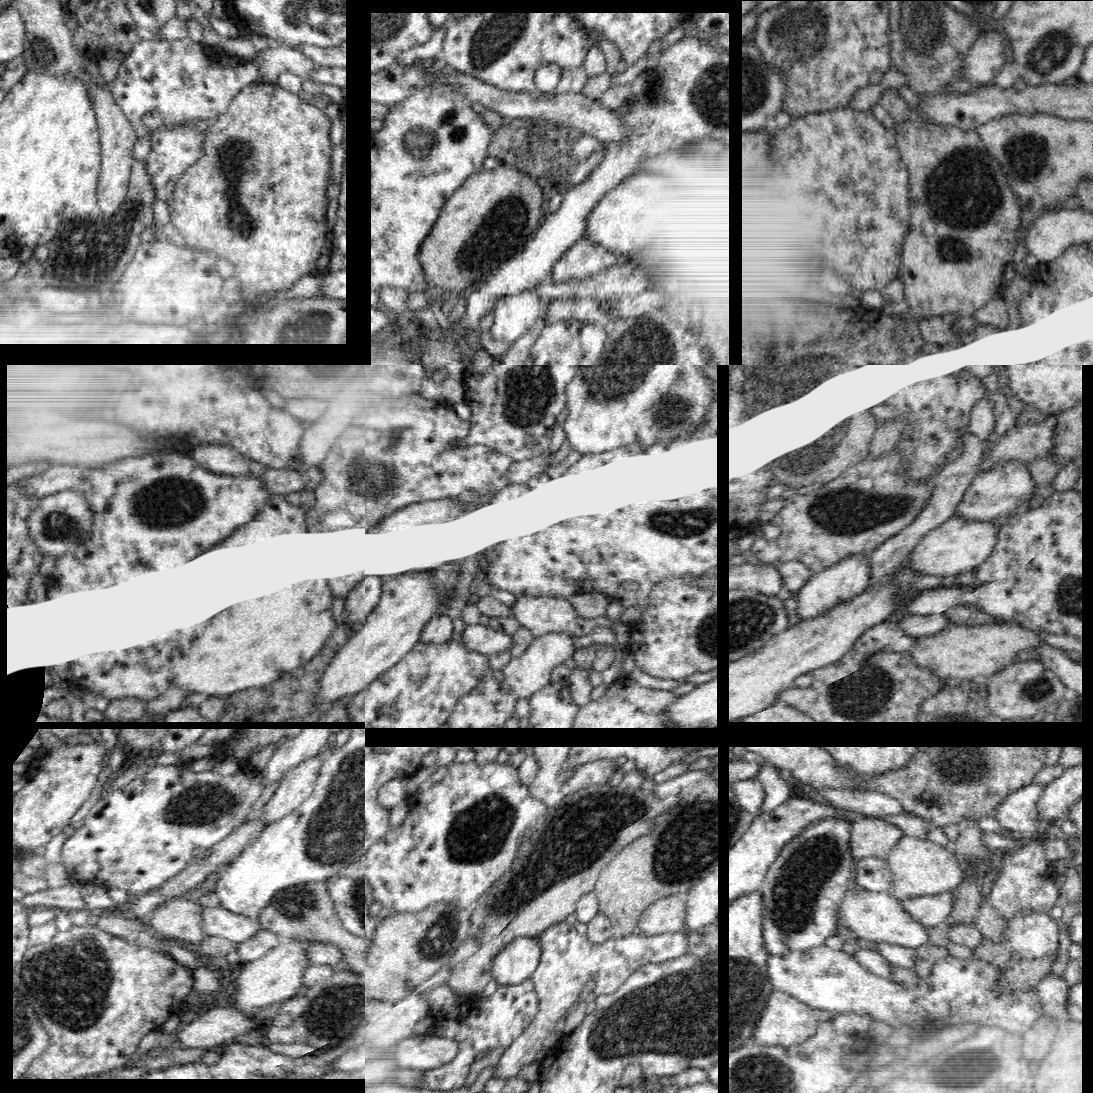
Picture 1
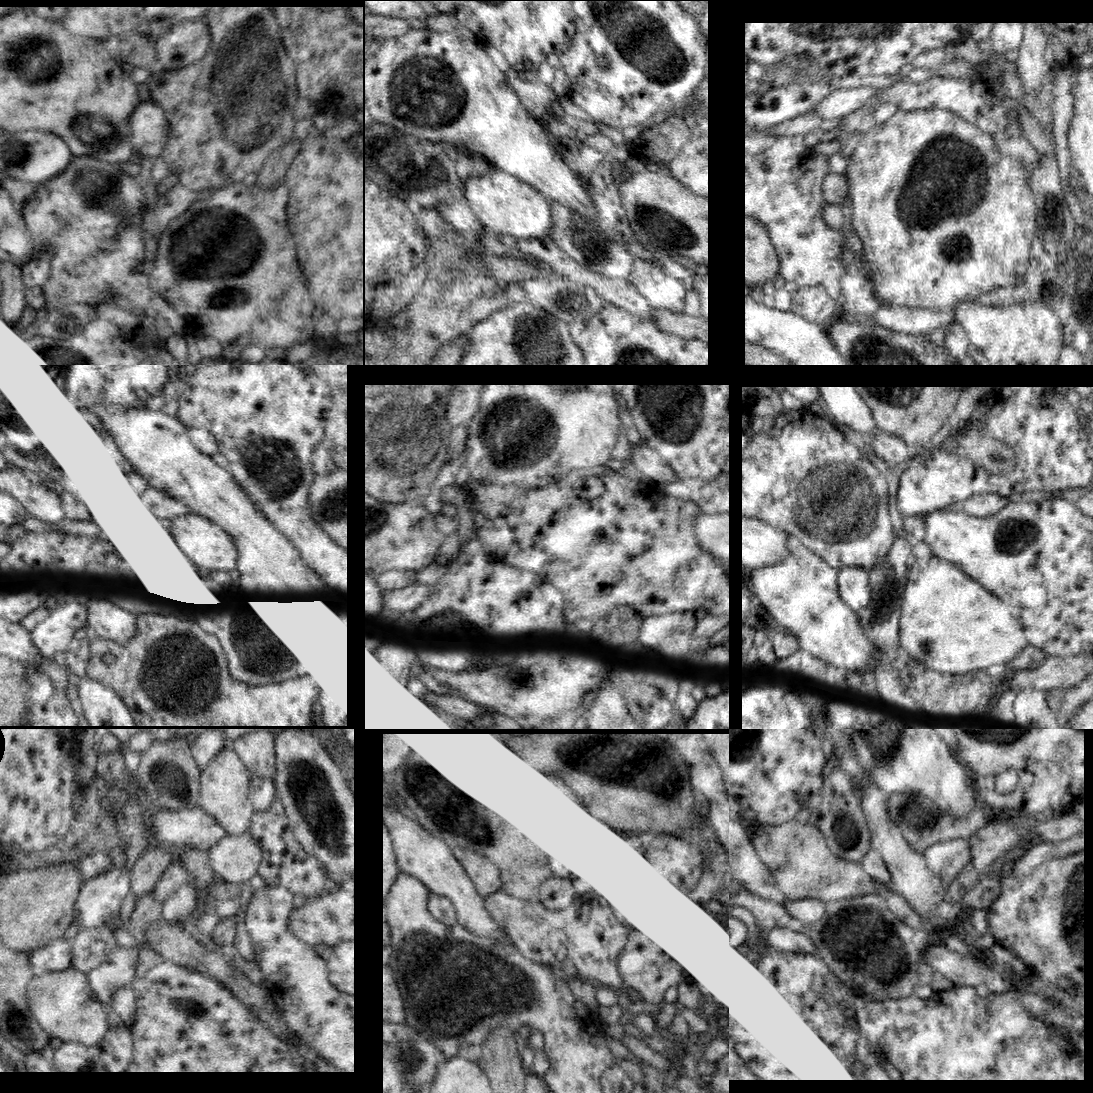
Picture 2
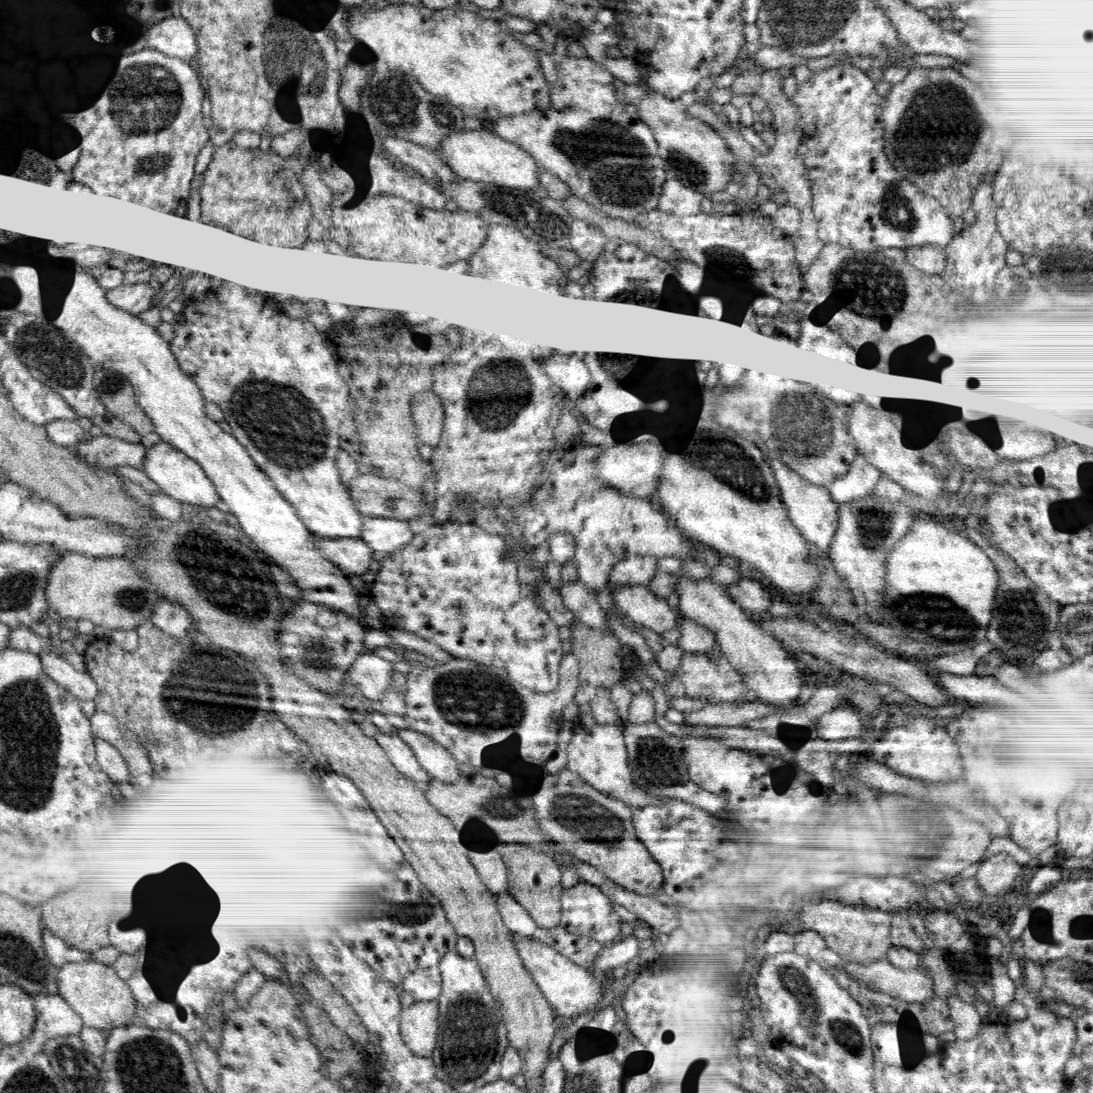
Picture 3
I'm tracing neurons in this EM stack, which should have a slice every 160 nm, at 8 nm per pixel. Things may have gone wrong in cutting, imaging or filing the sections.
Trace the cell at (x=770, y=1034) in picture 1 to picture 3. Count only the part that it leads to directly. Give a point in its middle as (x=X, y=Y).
(x=420, y=1027)

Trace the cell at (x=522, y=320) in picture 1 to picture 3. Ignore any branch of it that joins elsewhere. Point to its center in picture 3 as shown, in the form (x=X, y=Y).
(x=678, y=200)

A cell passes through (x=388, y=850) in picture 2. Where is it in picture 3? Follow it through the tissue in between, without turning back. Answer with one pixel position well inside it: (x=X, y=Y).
(x=363, y=825)

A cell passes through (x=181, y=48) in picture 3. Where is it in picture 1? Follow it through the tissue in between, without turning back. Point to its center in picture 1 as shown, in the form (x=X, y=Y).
(x=987, y=56)

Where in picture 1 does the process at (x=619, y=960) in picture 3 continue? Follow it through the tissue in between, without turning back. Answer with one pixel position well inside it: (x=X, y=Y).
(x=506, y=1015)

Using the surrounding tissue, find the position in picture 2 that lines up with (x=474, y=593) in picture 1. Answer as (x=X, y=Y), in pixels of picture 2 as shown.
(x=760, y=599)

